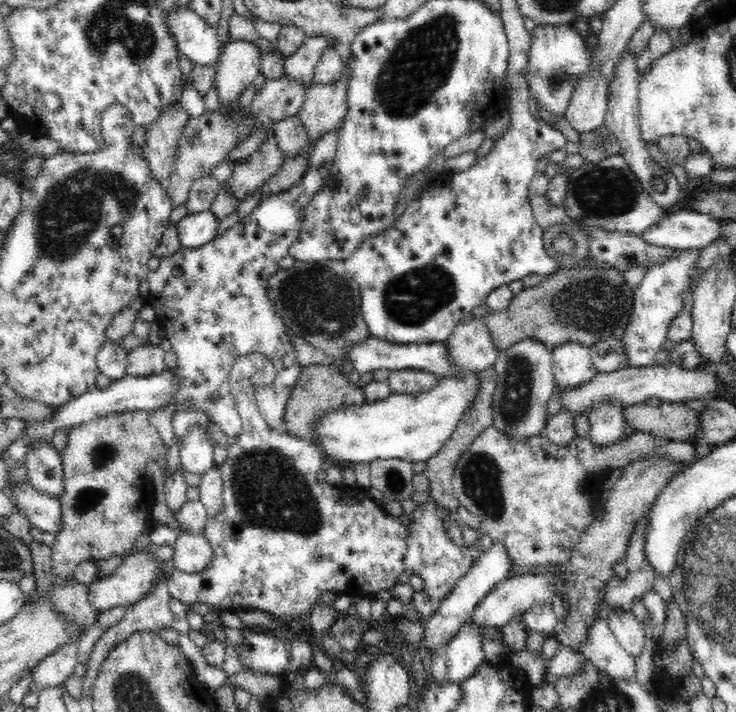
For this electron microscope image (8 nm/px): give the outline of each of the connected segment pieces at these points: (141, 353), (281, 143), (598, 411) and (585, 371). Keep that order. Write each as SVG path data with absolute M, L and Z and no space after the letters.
M147 343L127 352L126 375L144 377L160 374L168 368L164 363L164 353L160 345Z
M288 116L276 122L272 133L276 135L279 151L286 159L302 154L308 146L306 129L297 116Z
M618 401L595 404L588 412L590 430L588 436L592 443L604 446L615 443L624 436L625 406Z
M566 342L551 351L555 381L561 388L574 390L584 386L597 373L590 347L576 342Z

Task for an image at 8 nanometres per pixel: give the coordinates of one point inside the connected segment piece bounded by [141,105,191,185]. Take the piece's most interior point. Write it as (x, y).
(159, 147)

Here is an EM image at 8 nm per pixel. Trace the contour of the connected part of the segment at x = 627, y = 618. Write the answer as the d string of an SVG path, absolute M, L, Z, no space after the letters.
M612 610L606 621L616 640L625 648L628 655L638 658L646 644L646 630L630 610Z

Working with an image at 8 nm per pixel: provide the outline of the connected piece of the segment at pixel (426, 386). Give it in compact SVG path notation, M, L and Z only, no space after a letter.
M424 370L391 371L387 378L393 393L414 394L430 390L437 385L438 377Z

